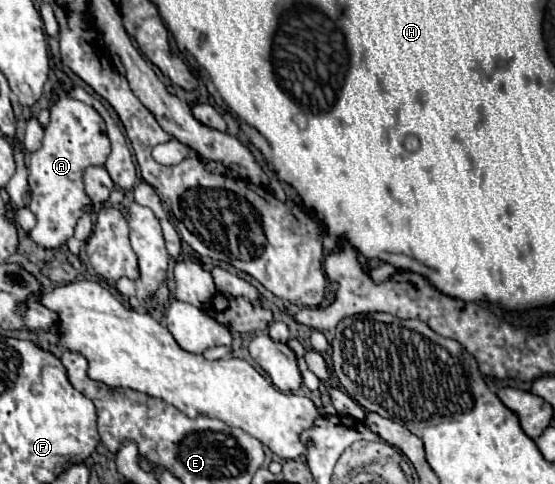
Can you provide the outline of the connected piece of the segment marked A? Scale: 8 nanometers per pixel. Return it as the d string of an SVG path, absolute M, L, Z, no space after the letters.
M62 95L50 107L50 125L44 131L44 145L32 153L28 183L32 191L30 209L36 213L36 227L28 233L42 247L62 247L72 235L76 221L80 219L86 205L92 207L84 193L82 173L90 165L104 165L110 153L110 141L106 137L102 117L82 101Z

